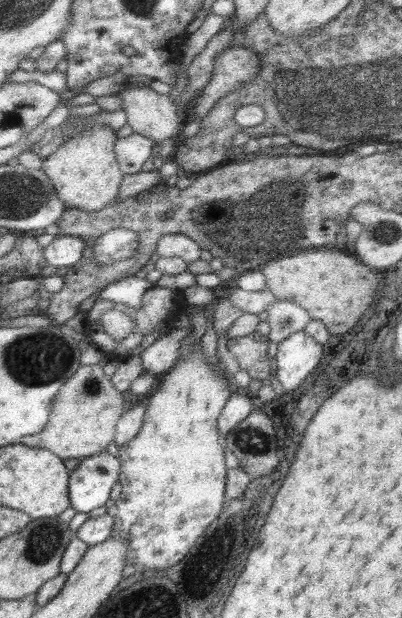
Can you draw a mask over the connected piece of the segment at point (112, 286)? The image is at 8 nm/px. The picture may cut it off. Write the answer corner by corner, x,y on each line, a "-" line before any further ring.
135,276
126,277
126,279
109,283
104,289
98,290
98,299
106,300
112,304
124,304
136,310
140,307
145,291
153,285
145,279
139,279

